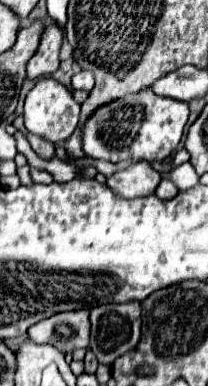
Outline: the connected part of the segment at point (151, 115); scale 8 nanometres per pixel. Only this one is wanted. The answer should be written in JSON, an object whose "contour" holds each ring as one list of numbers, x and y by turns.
{"contour":[[151,88,139,90,135,94,127,94,111,104,99,106,89,120,85,120,83,132,83,152,89,158,101,158,109,162,119,160,149,160,161,162,165,160,179,144,185,124,189,120,189,106,187,102,155,96]]}

